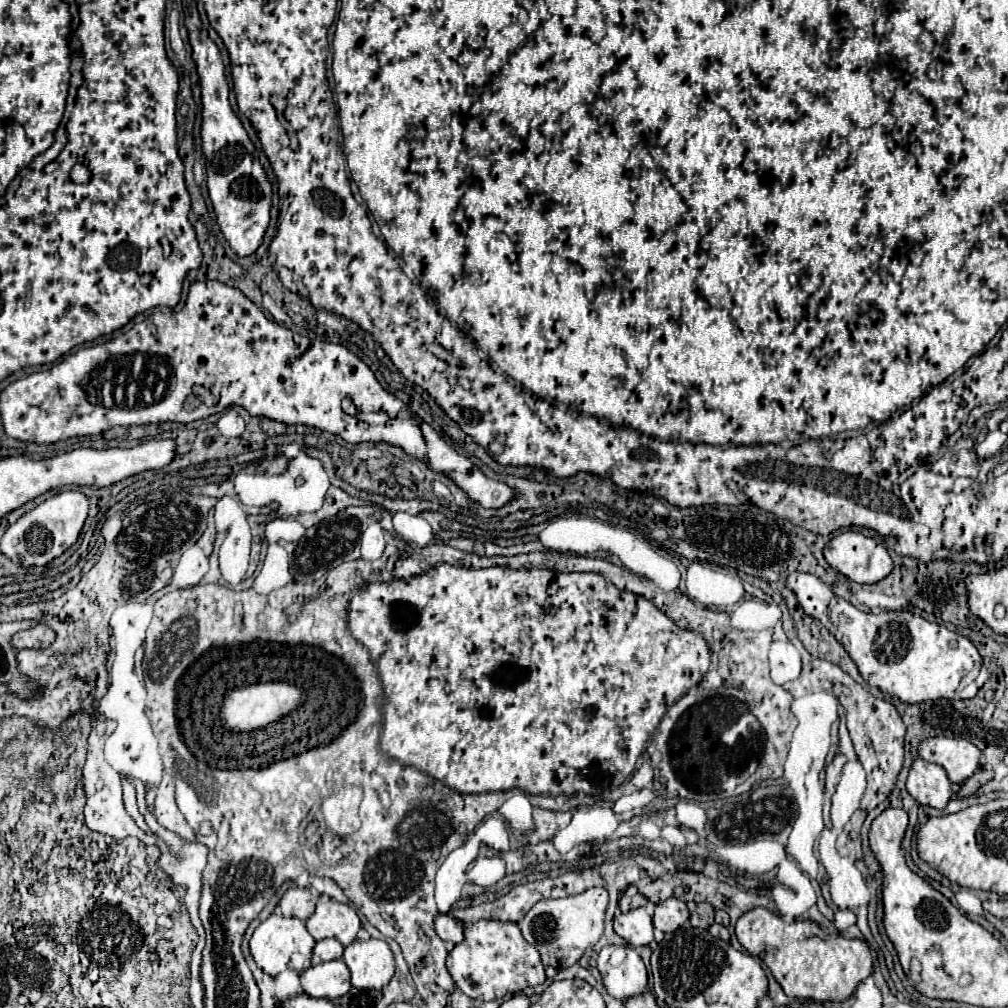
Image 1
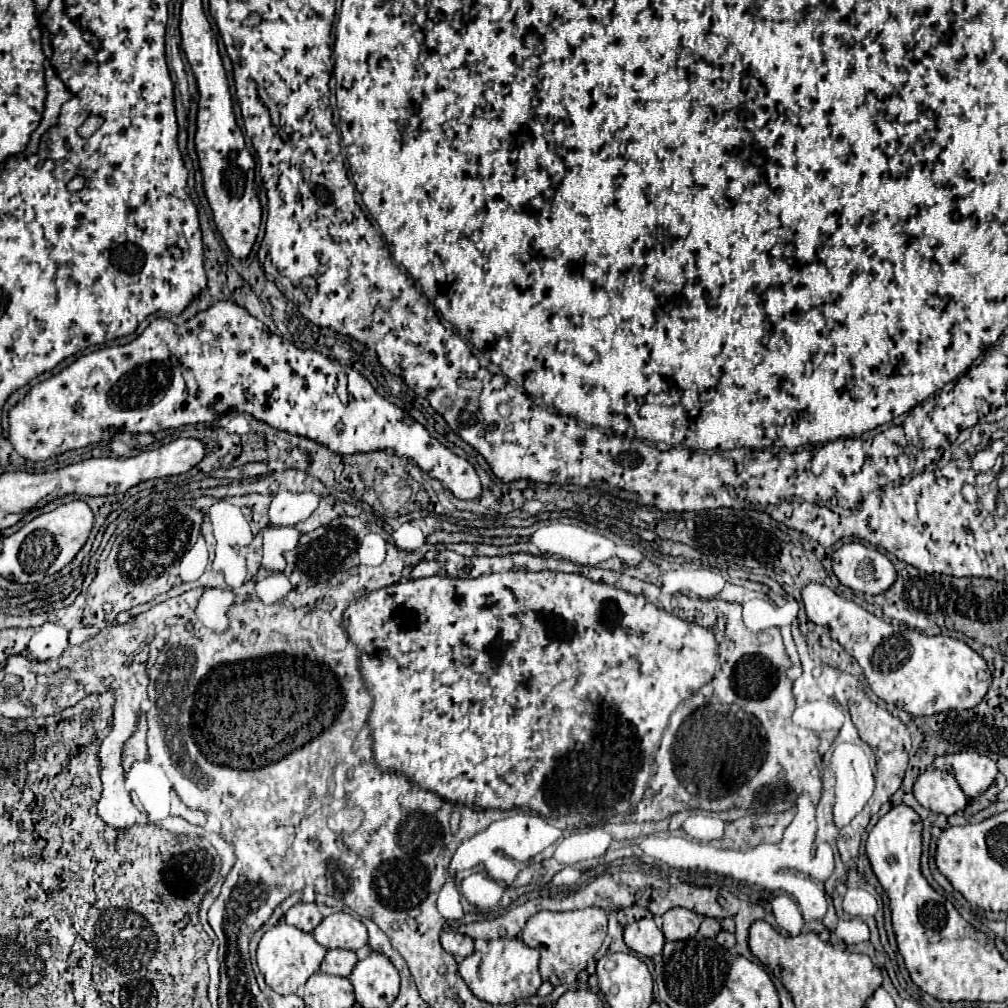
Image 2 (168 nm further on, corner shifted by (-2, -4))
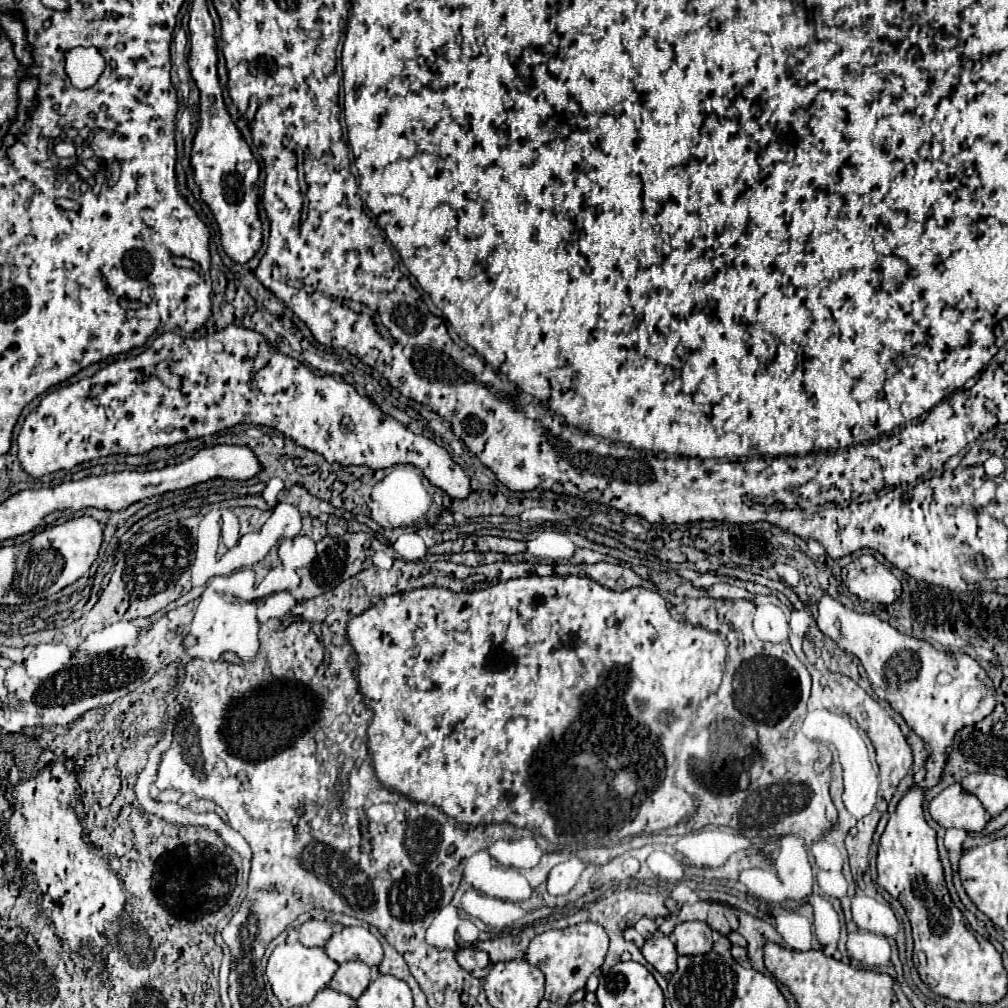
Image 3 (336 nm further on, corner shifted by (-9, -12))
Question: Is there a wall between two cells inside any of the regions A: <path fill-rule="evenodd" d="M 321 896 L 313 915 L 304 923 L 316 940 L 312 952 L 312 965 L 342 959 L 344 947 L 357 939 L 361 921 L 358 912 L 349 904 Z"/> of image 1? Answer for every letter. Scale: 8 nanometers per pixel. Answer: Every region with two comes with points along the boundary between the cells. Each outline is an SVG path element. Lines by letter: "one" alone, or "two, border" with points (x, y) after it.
A: two, border (316, 941), (324, 937), (330, 937), (338, 940), (344, 946)

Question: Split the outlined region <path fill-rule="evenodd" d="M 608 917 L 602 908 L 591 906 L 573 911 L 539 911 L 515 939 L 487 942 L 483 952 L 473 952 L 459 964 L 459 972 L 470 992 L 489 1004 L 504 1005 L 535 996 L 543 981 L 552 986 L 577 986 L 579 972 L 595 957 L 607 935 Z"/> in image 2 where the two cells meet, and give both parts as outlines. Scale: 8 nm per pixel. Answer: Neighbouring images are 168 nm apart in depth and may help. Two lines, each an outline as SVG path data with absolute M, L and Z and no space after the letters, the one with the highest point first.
M591 906L573 911L539 911L525 926L519 937L526 946L539 952L539 974L552 986L577 986L579 972L587 968L587 961L595 957L607 935L608 917L602 908Z
M520 937L515 939L499 938L487 942L483 952L473 952L459 964L459 972L470 992L489 1004L504 1005L522 998L535 996L542 982L539 974L539 952L526 946Z

